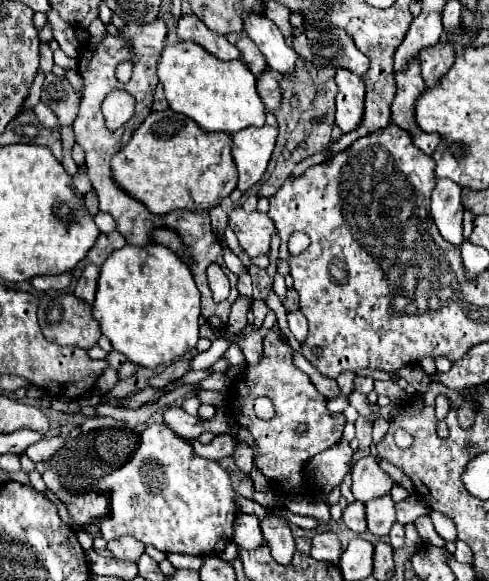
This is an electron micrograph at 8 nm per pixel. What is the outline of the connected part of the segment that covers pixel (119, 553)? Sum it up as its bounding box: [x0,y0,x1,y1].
[108,538,144,562]

